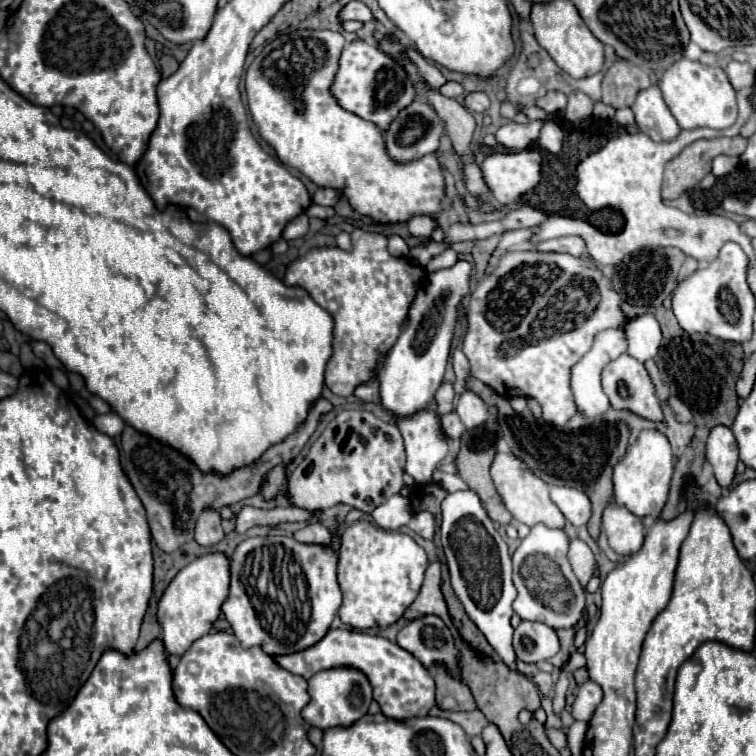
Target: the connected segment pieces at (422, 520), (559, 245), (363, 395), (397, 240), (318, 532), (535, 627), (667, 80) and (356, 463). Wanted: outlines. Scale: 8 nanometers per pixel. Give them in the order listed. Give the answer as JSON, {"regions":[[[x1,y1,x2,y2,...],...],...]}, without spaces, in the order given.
{"regions":[[[419,512,411,518,409,522,409,528,413,532,417,532,421,538,433,538,435,534,435,520,433,520,433,514,431,512]],[[565,236,565,238,555,238,537,244,539,252,569,252,573,256,583,256,585,252,585,242,579,236]],[[377,378,369,384,361,384,355,390,355,396,361,398,363,402,377,402]],[[393,234,393,236,389,236,389,252,393,256,407,256,409,254,409,246,401,236]],[[317,520,307,522,305,528,293,532,293,538,303,544,327,544,331,538,331,532]],[[521,622,513,632,513,650,521,662,535,664,555,656,559,640,555,630,543,622]],[[681,58,677,60,667,72,663,74,659,88,663,98,677,118,683,130,691,128,729,128,737,120,737,102,735,102,735,88,731,86,725,70,721,66,707,66,695,60]],[[341,410,329,426,321,432,321,436,313,442,303,462,291,472,289,478,289,502,293,506,305,510,317,510,327,506,353,506,365,514,371,514,377,506,381,506,387,498,401,492,403,488,403,472,405,472,405,448,401,440,401,432,395,424,383,422,367,410]]]}

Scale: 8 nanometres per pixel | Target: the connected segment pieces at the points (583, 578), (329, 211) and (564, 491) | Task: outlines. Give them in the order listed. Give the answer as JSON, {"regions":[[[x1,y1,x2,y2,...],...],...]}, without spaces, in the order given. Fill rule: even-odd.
{"regions":[[[575,538,575,540,571,540,571,546,569,546,569,562,571,562,571,568,573,568,575,576,577,576,577,580,579,580,581,586,585,588,587,582,589,582,589,580,595,576,595,572,597,572,595,554,591,552,591,548,589,548,583,540]],[[311,204,307,210,305,210,307,216,317,216,317,218,333,218,335,216,335,210,333,208,327,208,327,206,319,206,319,204]],[[553,486,551,500,559,506,563,516,571,524,575,524,575,526,587,524,587,520,591,516,591,502,585,492,577,490,577,488,567,488,567,486]]]}

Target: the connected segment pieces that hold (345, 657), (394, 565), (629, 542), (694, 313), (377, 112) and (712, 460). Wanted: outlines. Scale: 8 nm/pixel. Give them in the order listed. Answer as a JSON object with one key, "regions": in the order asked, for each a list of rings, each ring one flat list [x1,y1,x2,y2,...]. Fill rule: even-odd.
{"regions":[[[329,630,327,636,315,646,311,646,309,650,275,658,275,662,285,670,289,670,291,674,303,676,305,680,317,674,317,670,325,670,333,666,353,666,369,678,373,686,373,698,379,702,381,712,395,720,427,716,429,710,435,706,435,682,429,670,423,668,421,662,413,658,413,654,401,650,401,646,389,642,383,636,371,636,353,630]],[[359,520,343,530,339,554,339,586,343,604,339,618,359,630,395,624,417,598,427,566,425,550,407,534,389,532,373,522]],[[613,500,603,510,603,532,607,534,609,546,623,556,635,554,643,546,645,538,641,518,631,514,625,506,615,504]],[[729,242,721,248,717,260,705,268,697,270,685,282,679,282,673,294,673,312,677,322,687,333,705,332,731,342,747,342,753,336,753,314,755,296,747,284,749,258,741,246]],[[357,38,353,42,347,42,341,52,339,68,337,68,335,80,331,84,331,94,343,110,347,110,367,122,373,122,381,130,389,130,391,122,395,122,399,112,405,110,415,100,417,88,411,82,411,78,401,62,397,62,395,58,391,58,389,54,379,50,377,44]],[[719,424,711,430,709,440,707,440,705,458,713,466,717,482,723,488,731,486,733,476,735,476,735,466,739,460,739,450,737,450,737,442,729,426]]]}

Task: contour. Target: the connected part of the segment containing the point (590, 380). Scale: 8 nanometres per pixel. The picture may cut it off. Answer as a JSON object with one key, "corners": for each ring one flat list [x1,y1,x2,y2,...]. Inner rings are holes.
{"corners":[[605,330,601,334,595,336,595,344,593,348,577,362,577,366,573,366,573,374,571,374,571,386,573,386,573,396,577,402,577,408,581,414,585,414,587,418,597,418,603,412,609,410,609,398,605,396,605,392,601,390,601,370,615,358,619,358,623,352,627,352,627,336,623,330]]}

